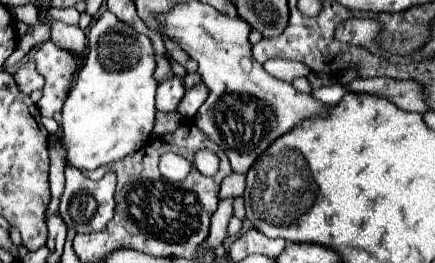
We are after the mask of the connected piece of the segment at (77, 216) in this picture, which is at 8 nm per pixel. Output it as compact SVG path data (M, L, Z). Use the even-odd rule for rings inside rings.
M66 167L66 187L60 197L60 215L68 229L76 233L96 233L102 231L114 215L114 189L116 189L116 175L108 171L100 181L92 181L84 177L82 171L72 171Z

